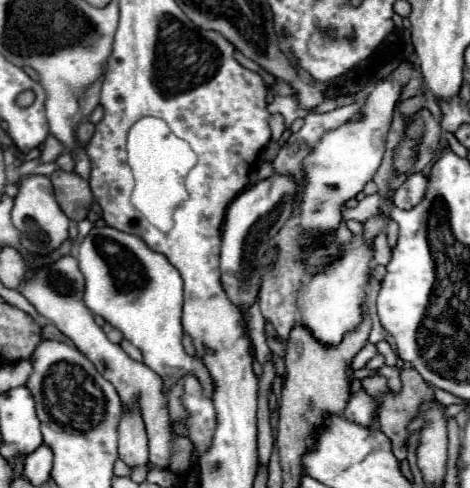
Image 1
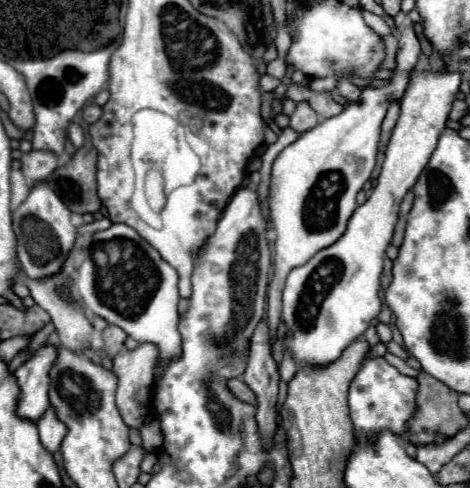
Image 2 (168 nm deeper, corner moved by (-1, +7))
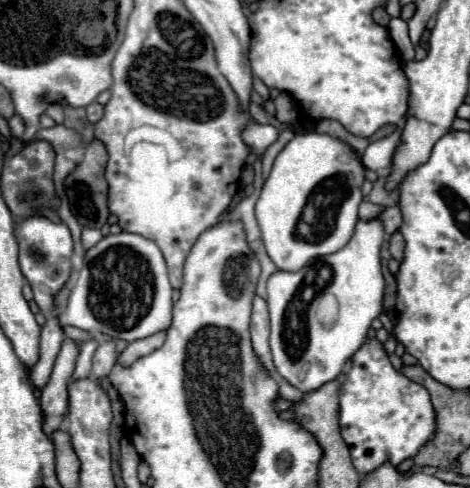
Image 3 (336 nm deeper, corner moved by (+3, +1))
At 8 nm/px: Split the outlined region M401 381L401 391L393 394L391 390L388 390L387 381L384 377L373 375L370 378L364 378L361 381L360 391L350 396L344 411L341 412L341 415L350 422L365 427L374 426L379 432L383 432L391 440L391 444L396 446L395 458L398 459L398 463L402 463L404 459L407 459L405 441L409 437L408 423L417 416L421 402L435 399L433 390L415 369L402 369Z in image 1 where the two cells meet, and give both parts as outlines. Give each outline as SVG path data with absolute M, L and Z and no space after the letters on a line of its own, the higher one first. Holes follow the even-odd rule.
M402 369L401 381L401 391L397 394L393 394L391 390L388 390L386 379L379 375L373 375L361 381L361 389L377 401L374 427L378 429L379 432L383 432L383 434L391 440L391 444L396 446L395 458L398 459L398 463L402 463L404 459L407 459L405 441L409 437L409 430L407 429L408 423L417 416L418 407L420 407L421 402L435 399L433 390L415 369Z
M360 389L356 394L350 396L341 415L350 422L360 424L360 426L373 427L376 405L377 401Z

